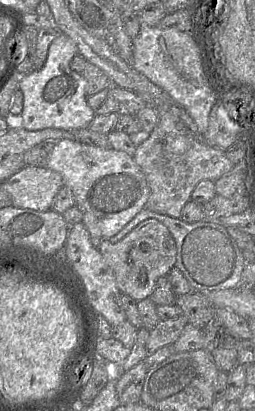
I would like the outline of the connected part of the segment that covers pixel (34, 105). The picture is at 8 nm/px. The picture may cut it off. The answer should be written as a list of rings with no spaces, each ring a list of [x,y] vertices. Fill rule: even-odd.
[[[61,34],[50,45],[47,60],[40,70],[19,75],[19,89],[23,93],[23,111],[16,116],[19,125],[29,131],[58,128],[66,131],[86,129],[95,117],[87,104],[87,81],[70,68],[72,58],[78,54],[75,42]]]

